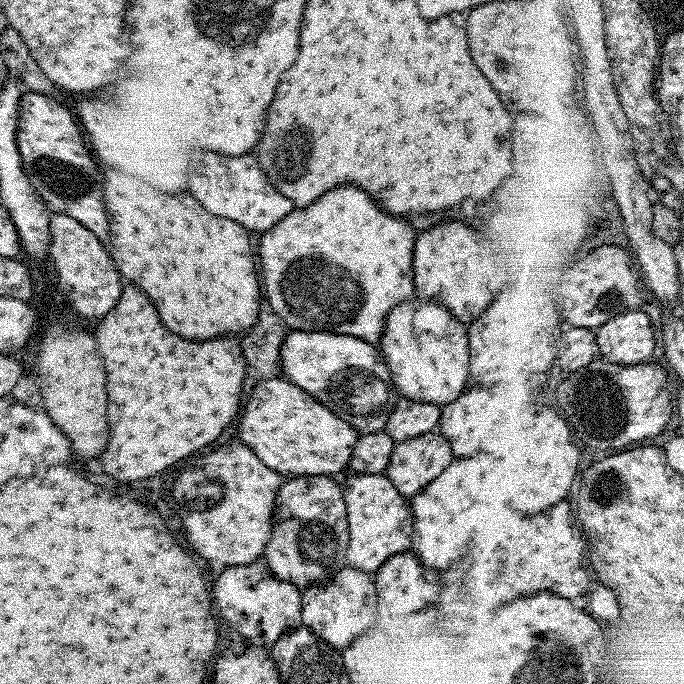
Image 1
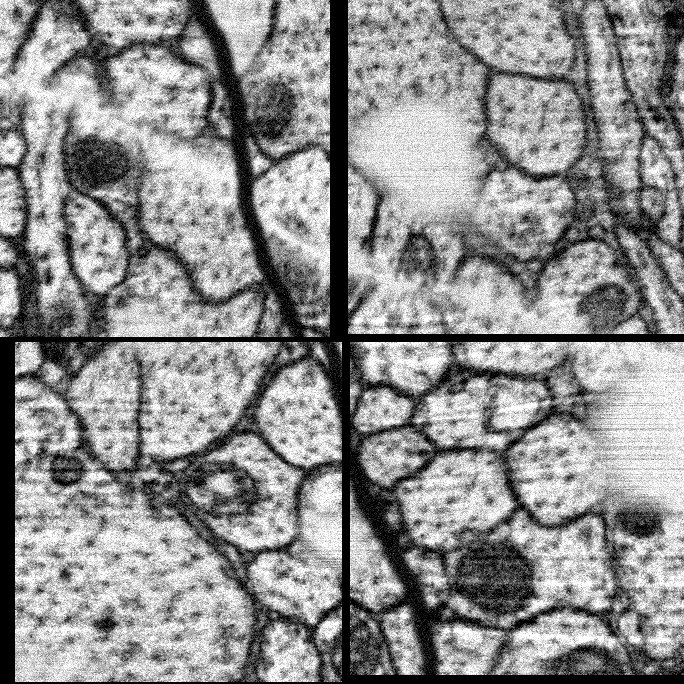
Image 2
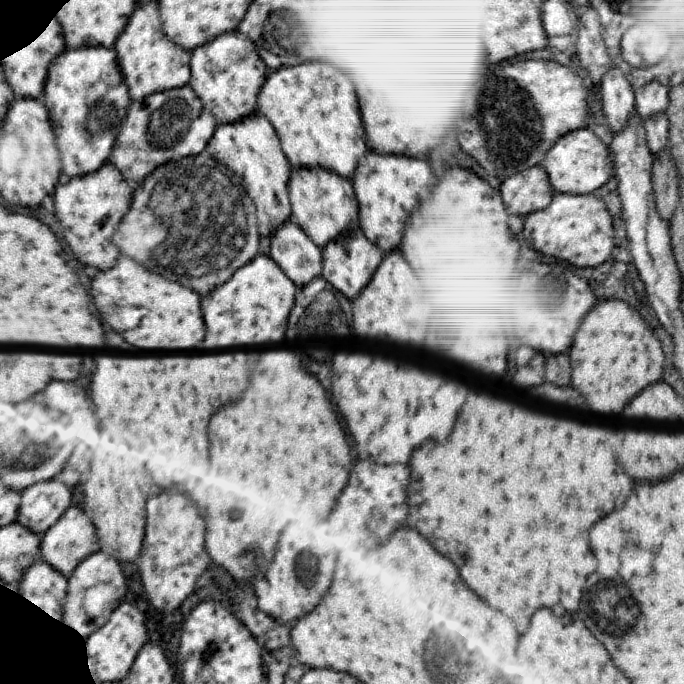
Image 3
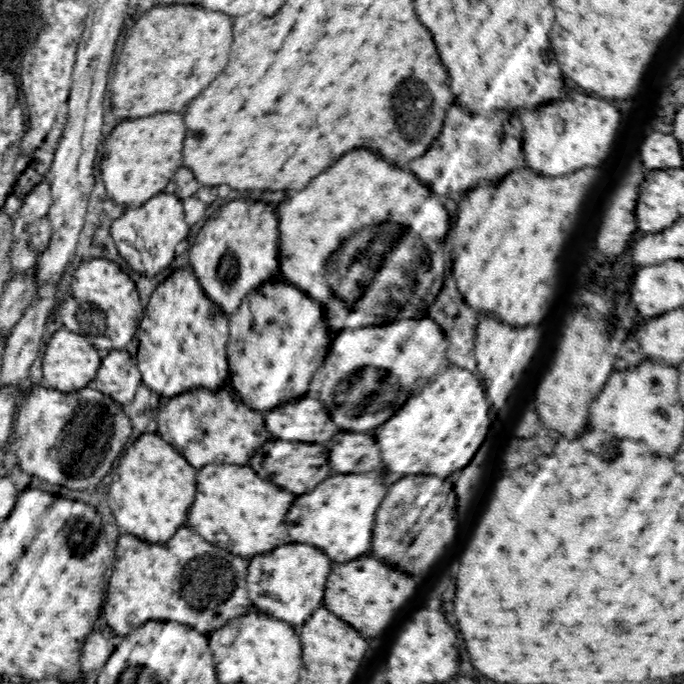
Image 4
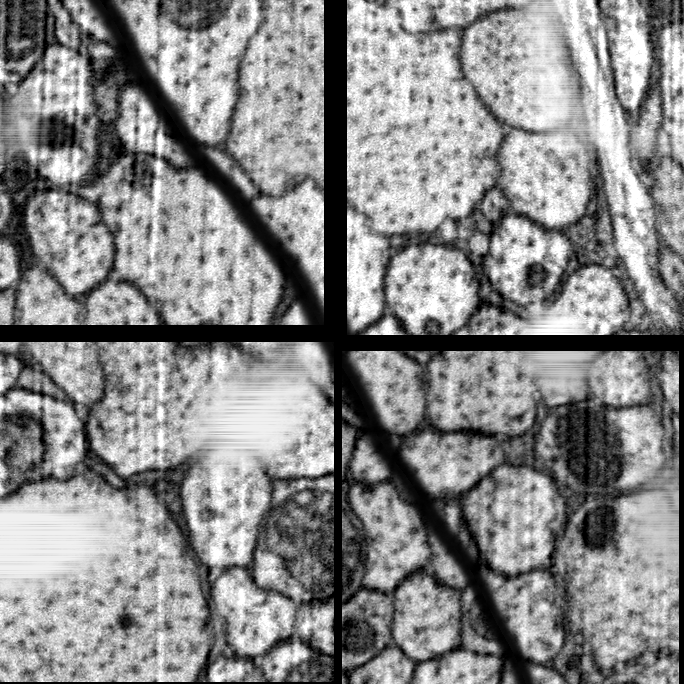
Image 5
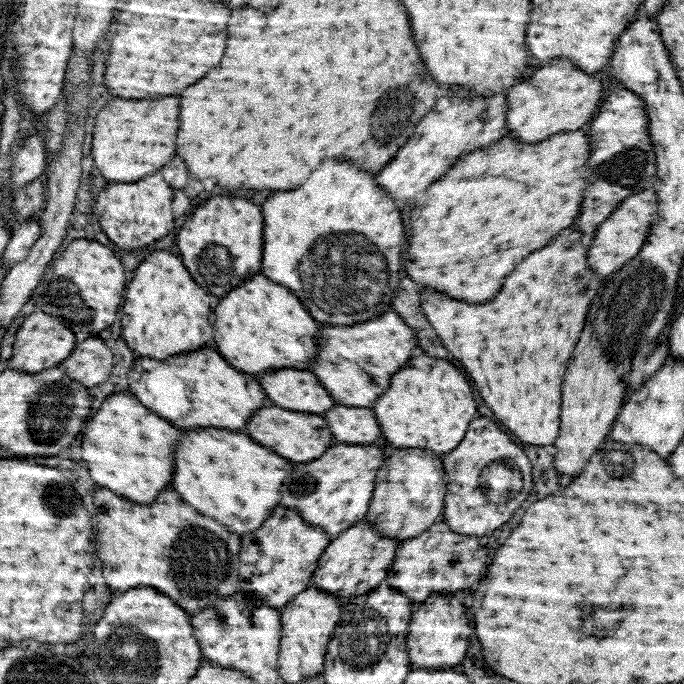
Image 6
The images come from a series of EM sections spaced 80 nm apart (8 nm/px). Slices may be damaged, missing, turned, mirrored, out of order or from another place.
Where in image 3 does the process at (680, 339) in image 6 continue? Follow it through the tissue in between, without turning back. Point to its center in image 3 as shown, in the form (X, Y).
(40, 506)

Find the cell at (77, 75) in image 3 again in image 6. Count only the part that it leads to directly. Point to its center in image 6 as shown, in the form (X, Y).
(365, 654)

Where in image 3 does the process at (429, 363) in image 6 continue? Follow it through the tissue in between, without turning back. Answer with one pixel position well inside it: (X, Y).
(248, 315)

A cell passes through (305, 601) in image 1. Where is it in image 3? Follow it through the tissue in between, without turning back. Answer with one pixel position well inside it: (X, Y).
(171, 122)

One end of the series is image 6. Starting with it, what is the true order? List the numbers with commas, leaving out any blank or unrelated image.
6, 2, 4, 1, 5, 3

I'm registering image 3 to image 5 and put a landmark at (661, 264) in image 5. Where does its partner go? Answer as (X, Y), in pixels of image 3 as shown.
(659, 220)

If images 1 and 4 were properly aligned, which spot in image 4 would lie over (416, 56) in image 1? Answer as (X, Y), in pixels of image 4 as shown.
(287, 55)

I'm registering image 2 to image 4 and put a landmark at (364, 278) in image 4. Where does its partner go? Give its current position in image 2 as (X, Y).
(311, 282)

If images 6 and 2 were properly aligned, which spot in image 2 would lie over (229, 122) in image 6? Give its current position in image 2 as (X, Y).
(430, 89)

